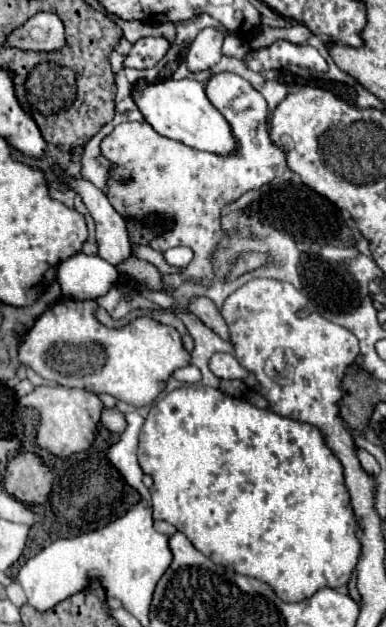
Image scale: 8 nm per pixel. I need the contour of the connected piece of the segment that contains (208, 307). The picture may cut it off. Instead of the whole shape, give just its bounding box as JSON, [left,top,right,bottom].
[190,298,230,340]

